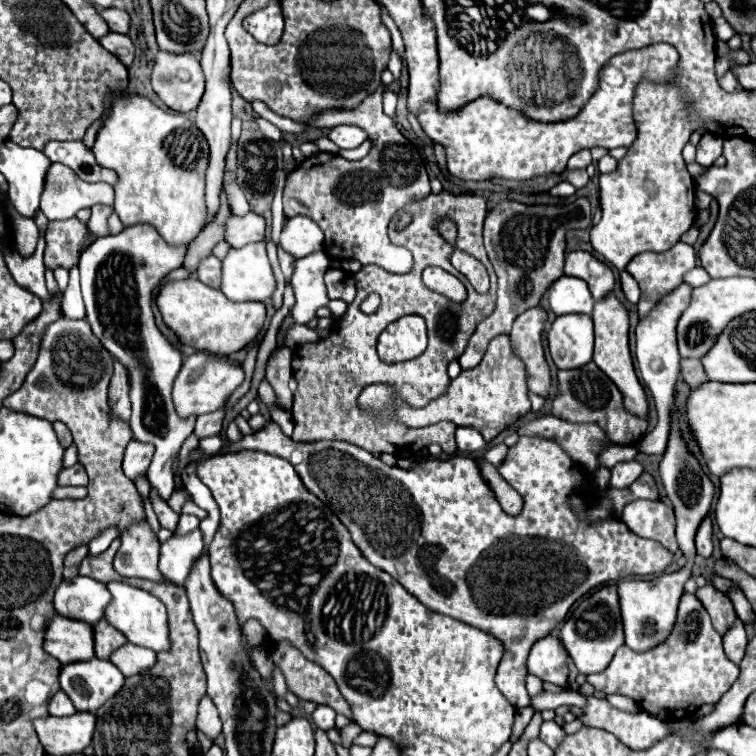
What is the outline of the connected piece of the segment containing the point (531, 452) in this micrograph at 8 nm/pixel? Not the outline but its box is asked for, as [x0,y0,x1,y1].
[222,421,674,707]

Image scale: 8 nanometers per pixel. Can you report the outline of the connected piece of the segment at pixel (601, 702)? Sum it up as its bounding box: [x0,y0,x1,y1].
[580,697,670,749]

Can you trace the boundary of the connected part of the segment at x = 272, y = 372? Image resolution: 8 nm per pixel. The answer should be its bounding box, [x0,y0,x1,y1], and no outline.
[266,347,292,409]

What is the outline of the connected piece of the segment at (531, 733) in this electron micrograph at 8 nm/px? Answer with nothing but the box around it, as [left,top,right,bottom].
[520,711,542,743]

